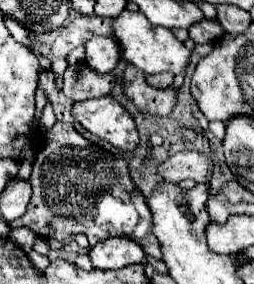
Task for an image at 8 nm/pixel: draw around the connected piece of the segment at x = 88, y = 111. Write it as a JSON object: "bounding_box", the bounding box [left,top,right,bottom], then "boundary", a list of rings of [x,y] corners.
{"bounding_box":[74,96,138,152],"boundary":[[[110,96],[74,104],[74,118],[90,130],[112,142],[122,152],[132,152],[138,144],[138,130],[132,116]]]}

